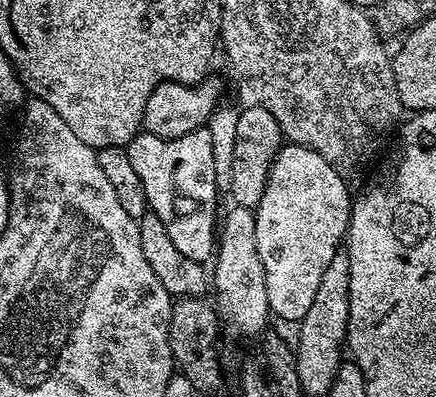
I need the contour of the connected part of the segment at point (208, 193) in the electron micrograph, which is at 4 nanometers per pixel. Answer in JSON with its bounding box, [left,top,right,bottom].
[125,127,220,262]

